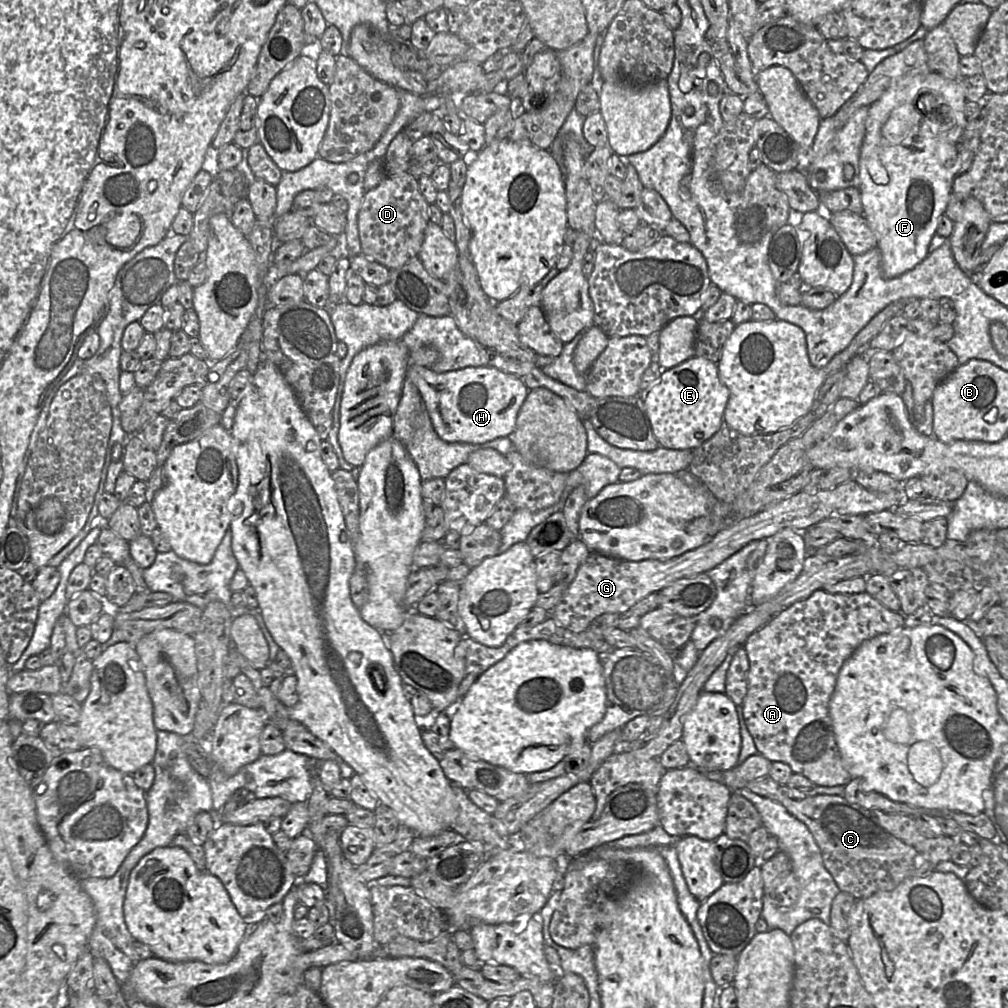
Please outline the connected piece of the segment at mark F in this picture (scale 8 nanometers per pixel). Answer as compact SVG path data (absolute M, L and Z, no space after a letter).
M930 71L925 75L894 79L881 97L869 106L865 123L865 136L863 138L859 155L859 191L863 206L862 215L876 237L876 247L881 252L881 274L885 279L896 278L913 269L929 253L931 239L936 234L938 220L940 216L944 214L952 192L953 180L958 174L957 159L960 152L959 144L961 143L961 137L967 124L964 112L965 101L966 97L962 78L960 80L951 80L943 77L937 72Z

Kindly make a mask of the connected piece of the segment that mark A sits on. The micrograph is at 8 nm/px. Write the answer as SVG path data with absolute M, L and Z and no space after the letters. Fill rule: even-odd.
M817 590L752 633L744 644L749 659L749 672L742 710L757 754L771 762L788 764L794 773L805 776L816 786L846 785L852 777L840 757L829 713L829 703L839 671L864 641L901 630L905 627L904 623L901 613L888 609L866 592L832 595L824 590Z

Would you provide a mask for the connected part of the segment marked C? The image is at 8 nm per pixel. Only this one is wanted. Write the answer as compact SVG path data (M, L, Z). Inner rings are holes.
M769 777L749 782L746 786L752 792L767 797L783 805L787 811L803 822L817 842L823 863L840 891L847 892L855 899L864 899L880 891L891 891L908 878L920 877L936 871L940 862L949 861L959 842L957 837L928 838L916 827L909 816L888 814L879 809L867 809L848 802L843 795L815 795L802 800L794 799L785 785L780 785Z

